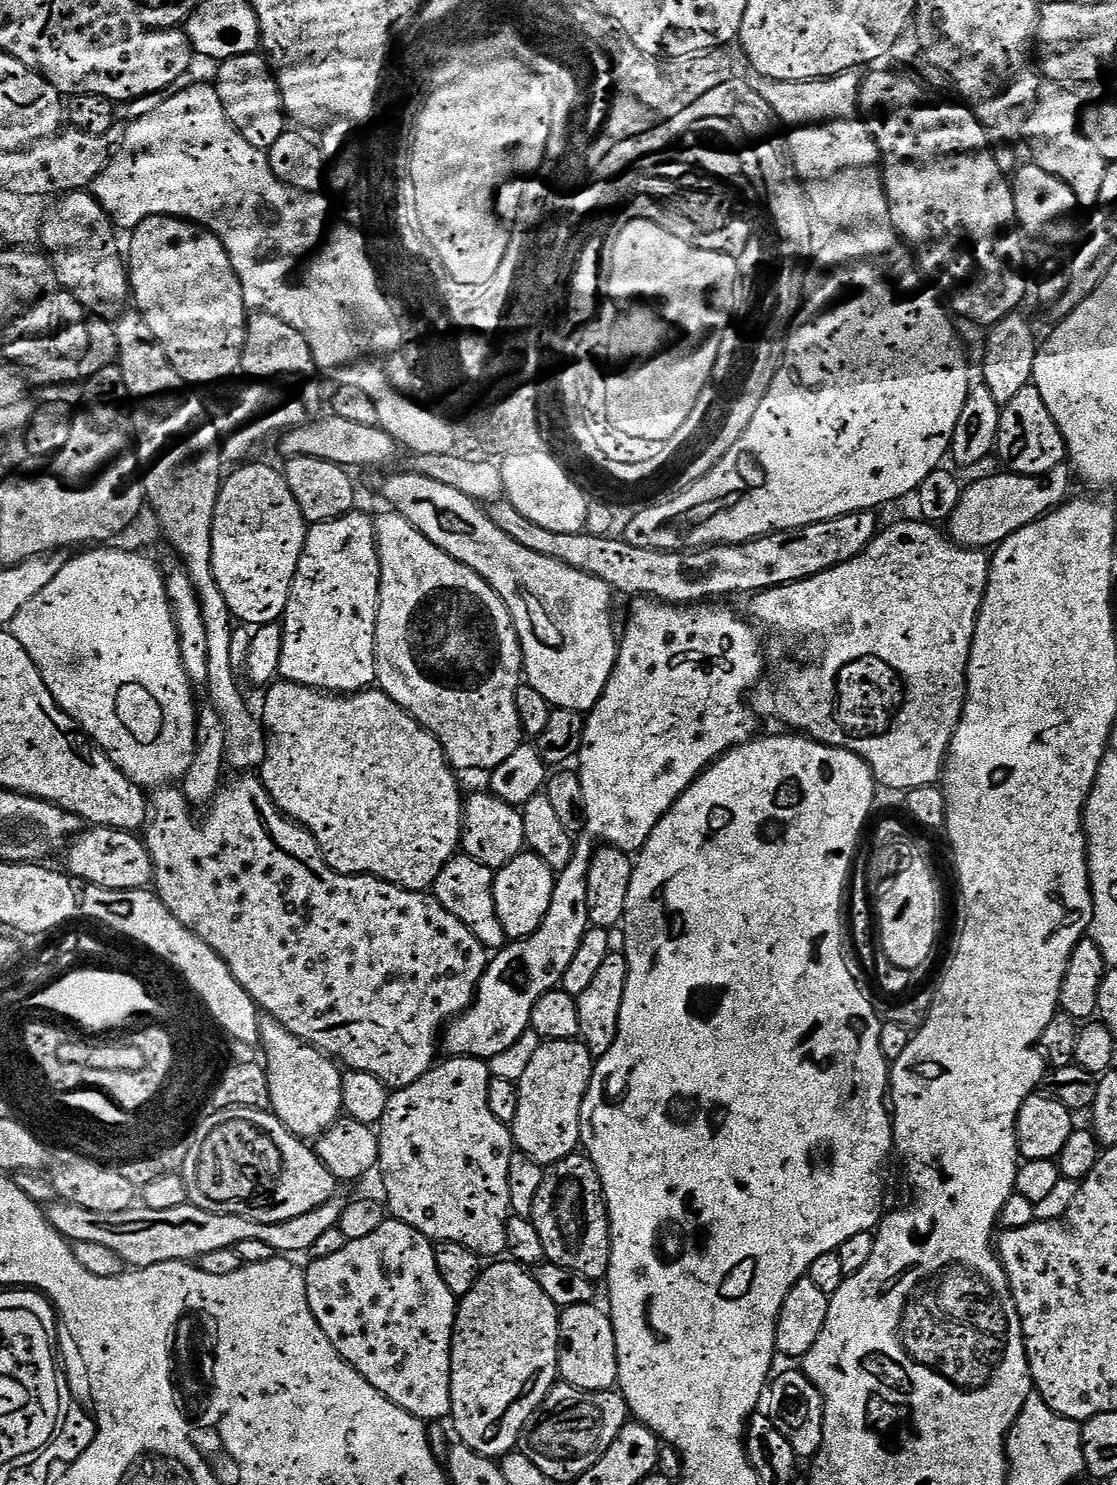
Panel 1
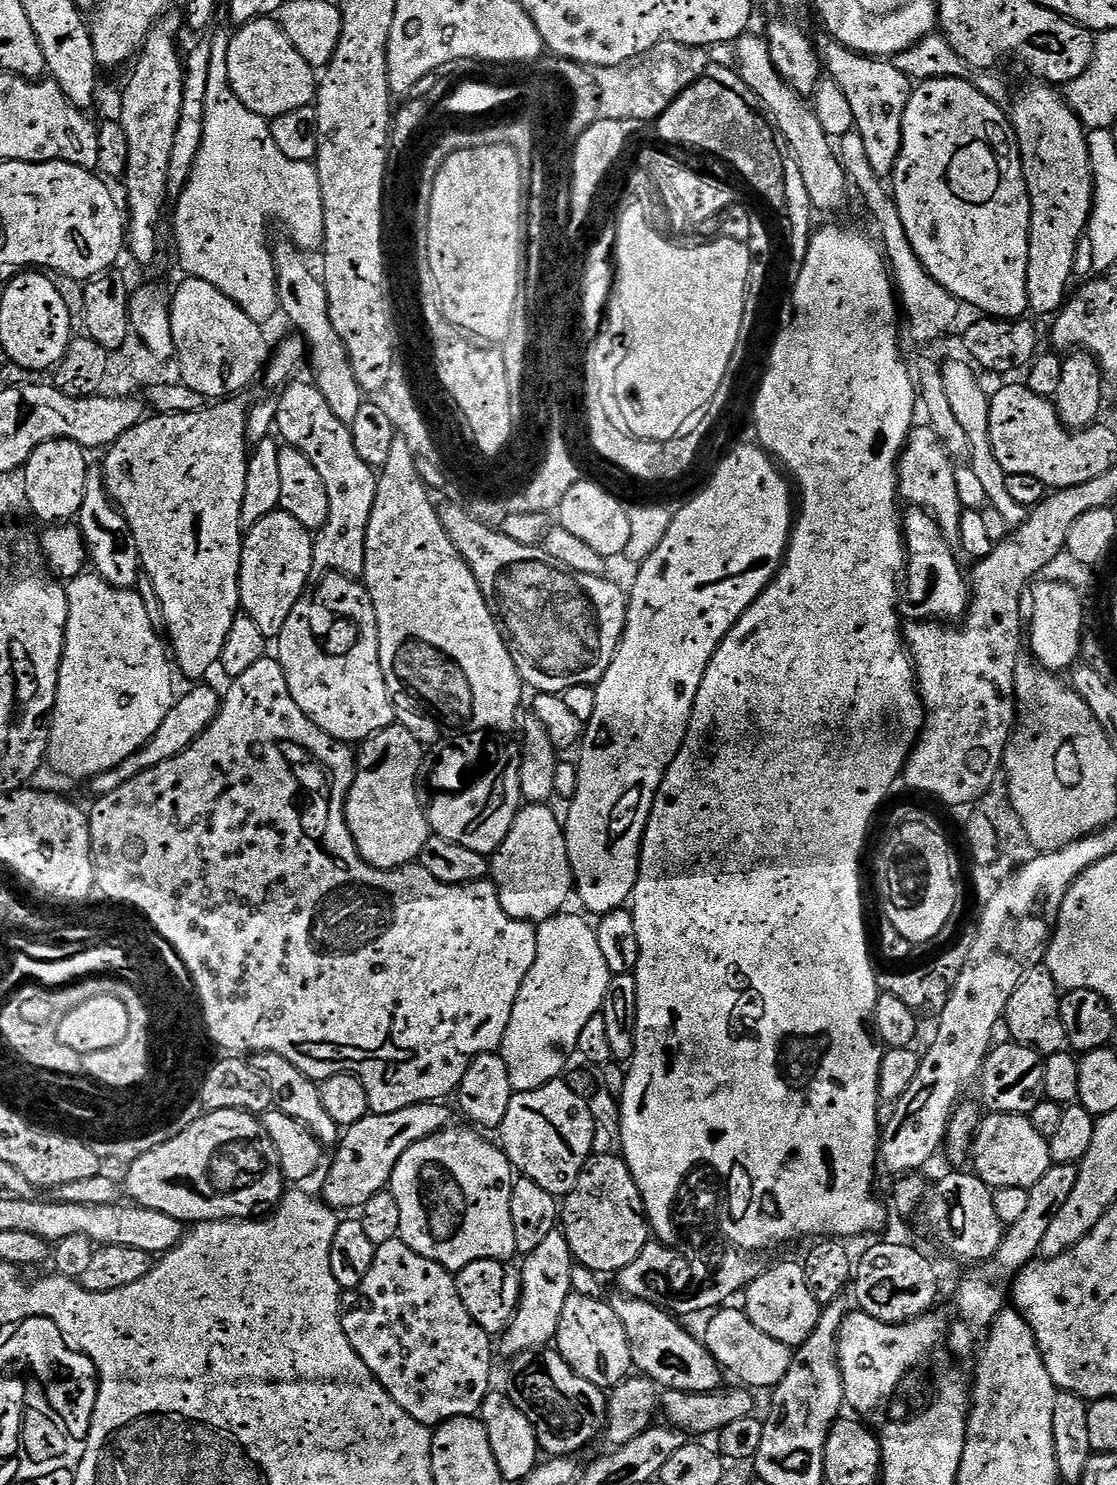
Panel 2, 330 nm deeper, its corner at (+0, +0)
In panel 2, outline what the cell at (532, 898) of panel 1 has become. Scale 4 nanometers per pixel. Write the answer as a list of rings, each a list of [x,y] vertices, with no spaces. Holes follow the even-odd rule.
[[[525,803],[516,814],[510,834],[490,860],[490,876],[496,885],[496,896],[502,902],[502,910],[510,914],[512,920],[541,922],[565,911],[564,903],[574,892],[572,859],[568,856],[568,838],[565,825],[551,812],[548,804]]]

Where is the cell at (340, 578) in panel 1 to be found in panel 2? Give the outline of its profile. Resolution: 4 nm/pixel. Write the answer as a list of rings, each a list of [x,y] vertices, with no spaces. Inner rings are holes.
[[[329,572],[319,583],[316,589],[311,589],[312,597],[310,592],[307,598],[294,606],[294,610],[290,610],[286,626],[282,626],[275,641],[274,656],[286,674],[290,694],[300,709],[326,734],[352,746],[393,727],[398,720],[396,703],[382,674],[378,618],[368,589],[359,579],[345,576],[343,572]]]

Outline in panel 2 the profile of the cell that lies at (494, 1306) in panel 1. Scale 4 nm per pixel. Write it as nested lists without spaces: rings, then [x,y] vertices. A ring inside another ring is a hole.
[[[557,1230],[523,1261],[520,1274],[520,1308],[508,1331],[503,1333],[502,1341],[512,1352],[528,1352],[543,1349],[556,1339],[556,1331],[562,1318],[562,1306],[566,1298],[573,1295],[572,1250],[563,1231]]]

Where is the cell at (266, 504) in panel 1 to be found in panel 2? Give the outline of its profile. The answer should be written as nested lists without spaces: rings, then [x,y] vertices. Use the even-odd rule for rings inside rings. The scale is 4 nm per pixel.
[[[277,510],[266,514],[254,527],[247,529],[244,545],[242,546],[242,566],[240,567],[240,607],[243,615],[254,618],[258,630],[269,638],[279,637],[282,626],[286,626],[286,618],[290,610],[300,603],[309,587],[308,579],[313,579],[312,571],[312,545],[313,533],[298,522],[290,513]]]

